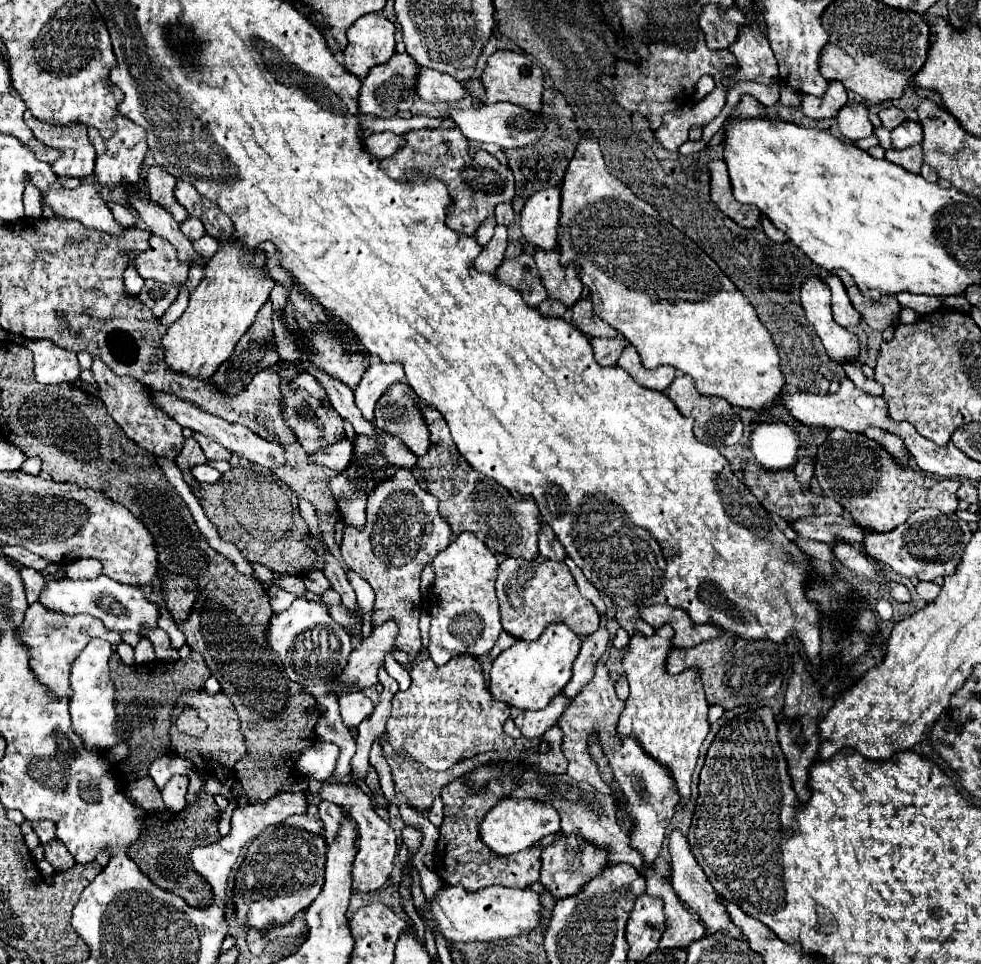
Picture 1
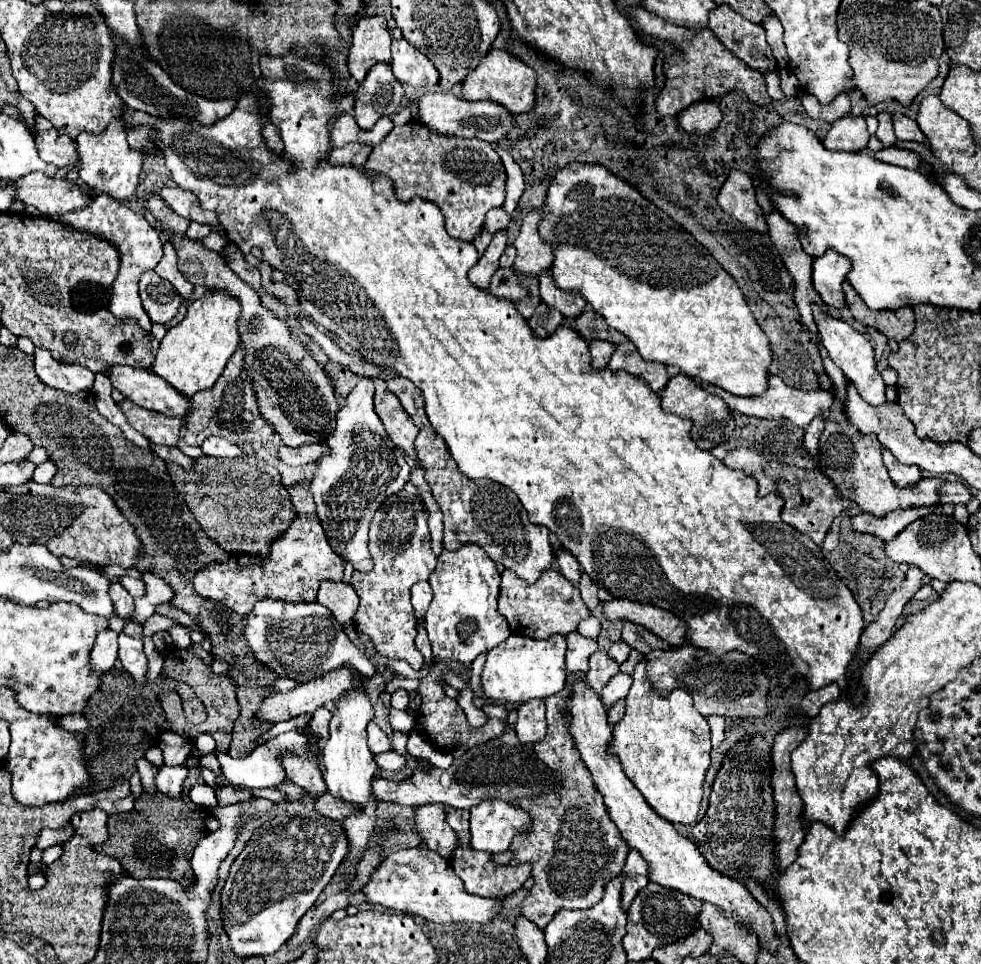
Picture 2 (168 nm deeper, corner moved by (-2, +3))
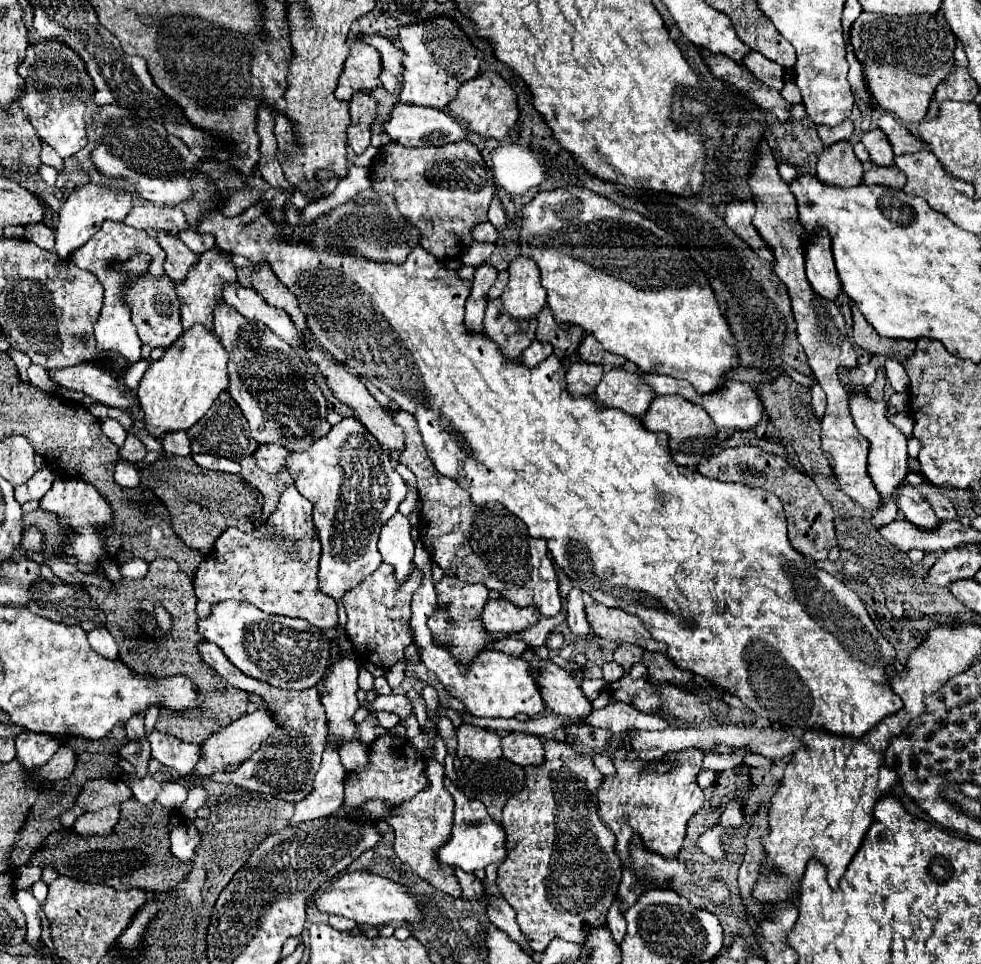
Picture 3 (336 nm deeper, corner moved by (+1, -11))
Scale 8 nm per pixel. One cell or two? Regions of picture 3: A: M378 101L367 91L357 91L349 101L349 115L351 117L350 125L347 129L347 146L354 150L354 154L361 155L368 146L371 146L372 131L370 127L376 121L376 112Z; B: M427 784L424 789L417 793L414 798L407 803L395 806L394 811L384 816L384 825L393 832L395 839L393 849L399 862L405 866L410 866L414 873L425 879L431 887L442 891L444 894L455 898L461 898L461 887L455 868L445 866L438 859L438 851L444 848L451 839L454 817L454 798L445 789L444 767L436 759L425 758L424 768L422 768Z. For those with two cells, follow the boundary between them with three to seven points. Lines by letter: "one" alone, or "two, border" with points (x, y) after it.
A: one
B: one

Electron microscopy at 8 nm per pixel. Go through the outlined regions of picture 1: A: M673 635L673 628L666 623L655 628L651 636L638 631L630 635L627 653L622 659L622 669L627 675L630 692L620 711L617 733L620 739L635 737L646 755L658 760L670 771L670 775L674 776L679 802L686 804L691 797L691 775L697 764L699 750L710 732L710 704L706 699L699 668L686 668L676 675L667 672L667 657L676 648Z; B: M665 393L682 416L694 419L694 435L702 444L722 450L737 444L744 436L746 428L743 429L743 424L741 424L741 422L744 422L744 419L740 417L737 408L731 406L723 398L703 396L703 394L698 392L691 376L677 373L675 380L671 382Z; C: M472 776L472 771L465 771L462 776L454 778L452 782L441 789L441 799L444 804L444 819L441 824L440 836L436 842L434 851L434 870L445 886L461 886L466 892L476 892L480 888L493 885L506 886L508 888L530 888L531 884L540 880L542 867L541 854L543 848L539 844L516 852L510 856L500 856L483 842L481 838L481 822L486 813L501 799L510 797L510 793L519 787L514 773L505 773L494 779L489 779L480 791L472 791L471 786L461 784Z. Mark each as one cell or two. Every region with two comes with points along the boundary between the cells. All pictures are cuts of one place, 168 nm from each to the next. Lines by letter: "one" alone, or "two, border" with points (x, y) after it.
A: one
B: one
C: one

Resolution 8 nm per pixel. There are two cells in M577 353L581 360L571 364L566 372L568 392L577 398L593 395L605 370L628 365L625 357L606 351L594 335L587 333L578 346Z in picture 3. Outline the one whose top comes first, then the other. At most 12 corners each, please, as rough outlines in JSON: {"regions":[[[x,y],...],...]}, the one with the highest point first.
{"regions":[[[587,333],[578,346],[581,361],[605,370],[628,365],[625,357],[606,351]],[[571,364],[566,372],[569,394],[593,395],[605,368]]]}

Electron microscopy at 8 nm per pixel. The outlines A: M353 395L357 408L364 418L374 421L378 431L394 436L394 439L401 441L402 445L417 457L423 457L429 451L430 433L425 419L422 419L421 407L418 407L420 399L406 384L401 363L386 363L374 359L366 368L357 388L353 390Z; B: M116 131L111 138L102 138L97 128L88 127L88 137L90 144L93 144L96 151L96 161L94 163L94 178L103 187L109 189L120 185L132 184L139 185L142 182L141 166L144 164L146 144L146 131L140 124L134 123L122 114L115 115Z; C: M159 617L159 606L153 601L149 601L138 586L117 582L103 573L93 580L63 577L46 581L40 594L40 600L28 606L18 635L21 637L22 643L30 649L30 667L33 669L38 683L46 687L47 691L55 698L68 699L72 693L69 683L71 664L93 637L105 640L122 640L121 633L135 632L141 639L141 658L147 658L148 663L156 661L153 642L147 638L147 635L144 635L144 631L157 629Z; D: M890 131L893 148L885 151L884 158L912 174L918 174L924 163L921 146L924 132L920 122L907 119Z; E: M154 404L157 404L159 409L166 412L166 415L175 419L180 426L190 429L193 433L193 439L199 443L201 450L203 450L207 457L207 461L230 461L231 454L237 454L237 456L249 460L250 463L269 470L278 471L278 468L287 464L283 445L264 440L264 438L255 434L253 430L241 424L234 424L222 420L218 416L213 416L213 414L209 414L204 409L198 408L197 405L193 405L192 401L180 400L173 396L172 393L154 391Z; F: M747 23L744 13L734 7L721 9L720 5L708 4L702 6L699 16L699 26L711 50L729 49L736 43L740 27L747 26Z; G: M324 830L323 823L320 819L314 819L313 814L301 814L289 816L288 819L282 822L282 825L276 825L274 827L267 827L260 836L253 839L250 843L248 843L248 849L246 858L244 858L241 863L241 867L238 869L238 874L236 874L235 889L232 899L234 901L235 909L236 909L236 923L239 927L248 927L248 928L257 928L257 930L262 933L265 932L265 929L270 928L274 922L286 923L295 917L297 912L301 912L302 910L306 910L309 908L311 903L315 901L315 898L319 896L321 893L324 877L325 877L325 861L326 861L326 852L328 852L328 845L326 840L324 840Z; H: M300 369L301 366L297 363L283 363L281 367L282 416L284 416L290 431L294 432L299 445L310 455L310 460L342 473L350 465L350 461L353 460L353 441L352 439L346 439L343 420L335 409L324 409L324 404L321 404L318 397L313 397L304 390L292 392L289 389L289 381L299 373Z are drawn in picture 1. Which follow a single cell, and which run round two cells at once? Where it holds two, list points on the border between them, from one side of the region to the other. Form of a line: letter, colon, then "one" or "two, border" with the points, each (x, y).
A: two, border (404, 381), (393, 383), (378, 398), (373, 408), (374, 420)
B: one
C: two, border (39, 600), (51, 611), (71, 615), (93, 615), (107, 628), (120, 633)
D: two, border (920, 145), (909, 145), (901, 149), (893, 148)
E: two, border (193, 433), (195, 431), (201, 433), (206, 438), (212, 439), (226, 447), (232, 453)
F: one
G: two, border (282, 825), (286, 824), (292, 827), (304, 828), (309, 832), (322, 834)
H: two, border (346, 439), (340, 439), (310, 455)

